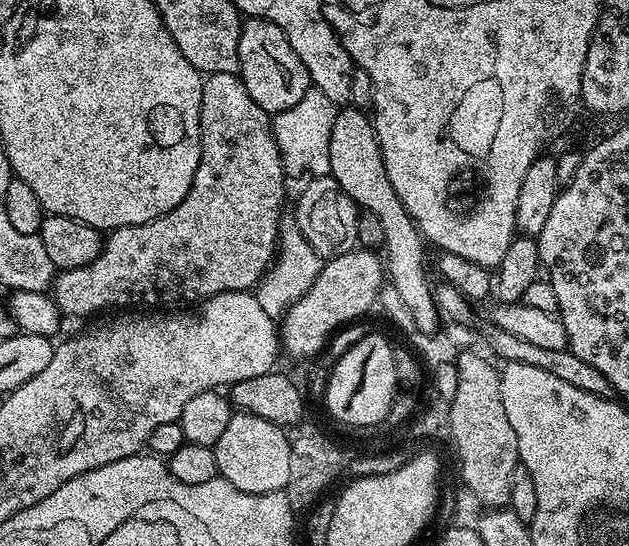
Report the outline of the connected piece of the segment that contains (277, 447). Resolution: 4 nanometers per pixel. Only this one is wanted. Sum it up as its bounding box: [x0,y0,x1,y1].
[215,411,291,494]

